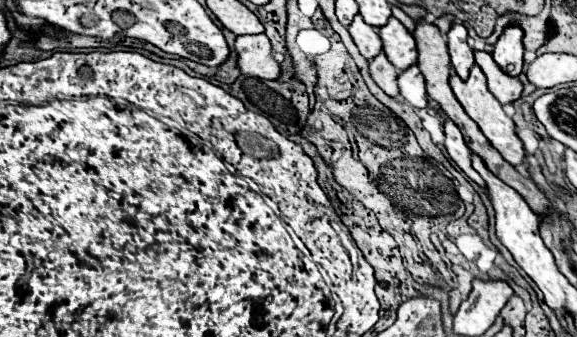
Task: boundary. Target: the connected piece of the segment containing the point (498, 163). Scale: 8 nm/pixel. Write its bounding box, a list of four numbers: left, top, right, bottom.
[413,20,549,216]

